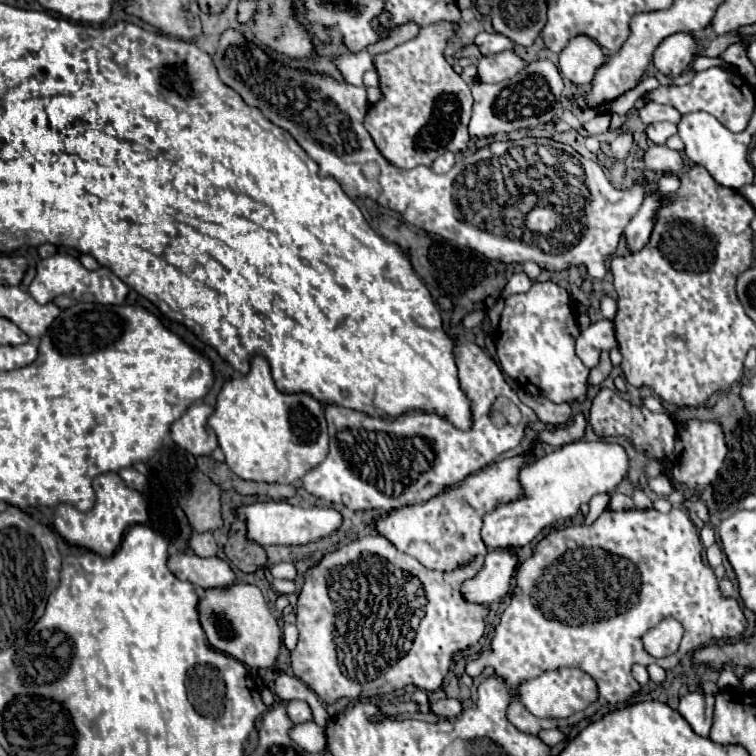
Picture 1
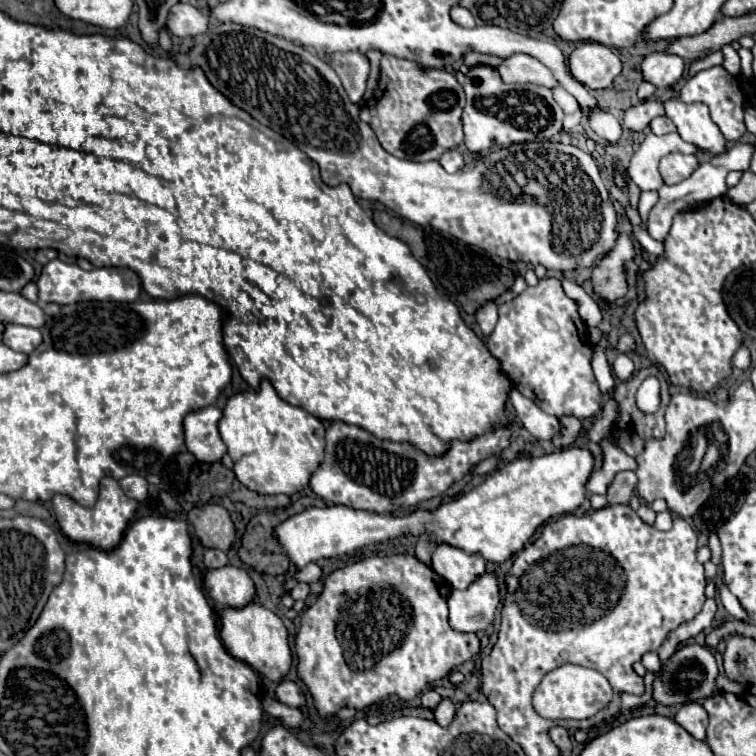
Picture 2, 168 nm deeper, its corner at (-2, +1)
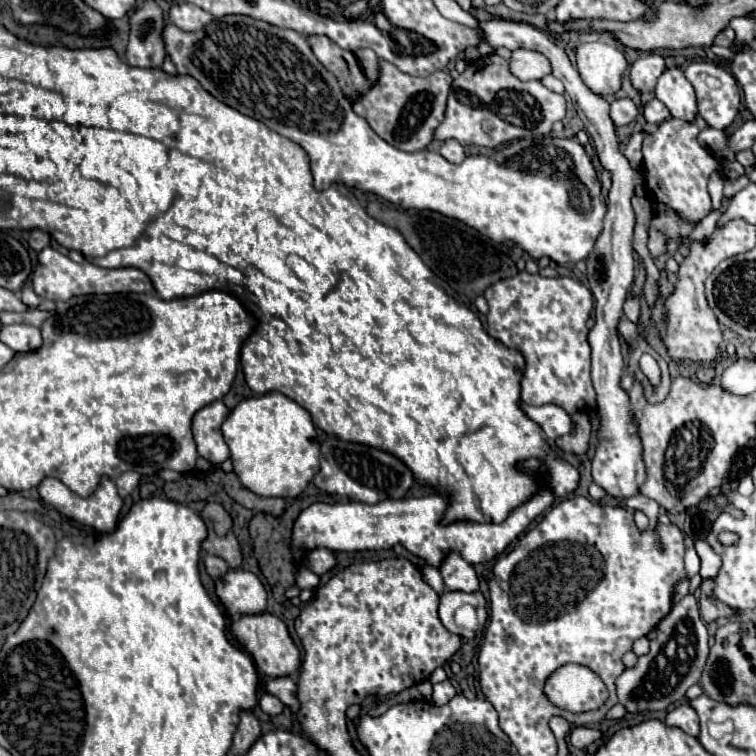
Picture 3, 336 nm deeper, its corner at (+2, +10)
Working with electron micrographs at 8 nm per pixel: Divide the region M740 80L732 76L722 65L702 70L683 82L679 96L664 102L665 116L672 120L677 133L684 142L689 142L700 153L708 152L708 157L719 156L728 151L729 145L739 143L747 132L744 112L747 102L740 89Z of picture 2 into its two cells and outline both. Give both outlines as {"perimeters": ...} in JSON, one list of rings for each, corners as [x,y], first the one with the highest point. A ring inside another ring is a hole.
{"perimeters":[[[[722,65],[712,66],[712,68],[698,72],[692,78],[684,80],[684,87],[680,90],[677,98],[684,103],[702,103],[708,106],[712,121],[718,125],[729,145],[734,145],[734,143],[739,143],[740,138],[747,132],[746,124],[744,124],[747,102],[740,89],[740,83],[739,78],[729,74]]],[[[677,97],[663,104],[665,116],[672,120],[684,142],[696,146],[700,153],[703,153],[703,150],[708,152],[708,157],[719,156],[728,151],[729,142],[718,125],[712,121],[708,106],[702,103],[684,103]]]]}

